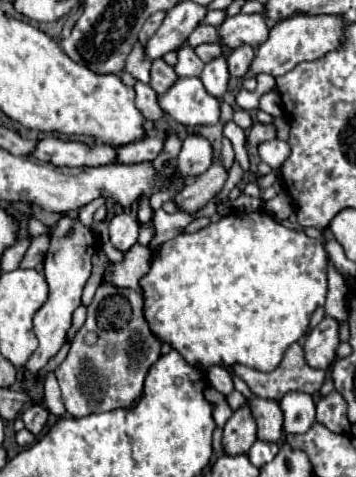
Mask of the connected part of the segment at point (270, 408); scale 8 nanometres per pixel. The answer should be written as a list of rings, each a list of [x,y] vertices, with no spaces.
[[[232,374],[232,378],[234,378],[234,386],[236,386],[236,390],[242,392],[242,394],[246,396],[254,420],[258,420],[258,440],[264,440],[264,442],[280,442],[282,436],[284,436],[284,428],[282,428],[282,426],[284,426],[284,412],[282,412],[280,404],[278,404],[276,400],[266,400],[266,398],[258,398],[258,396],[254,396],[254,394],[250,392],[250,388],[244,384],[242,378],[236,378],[234,374]]]

